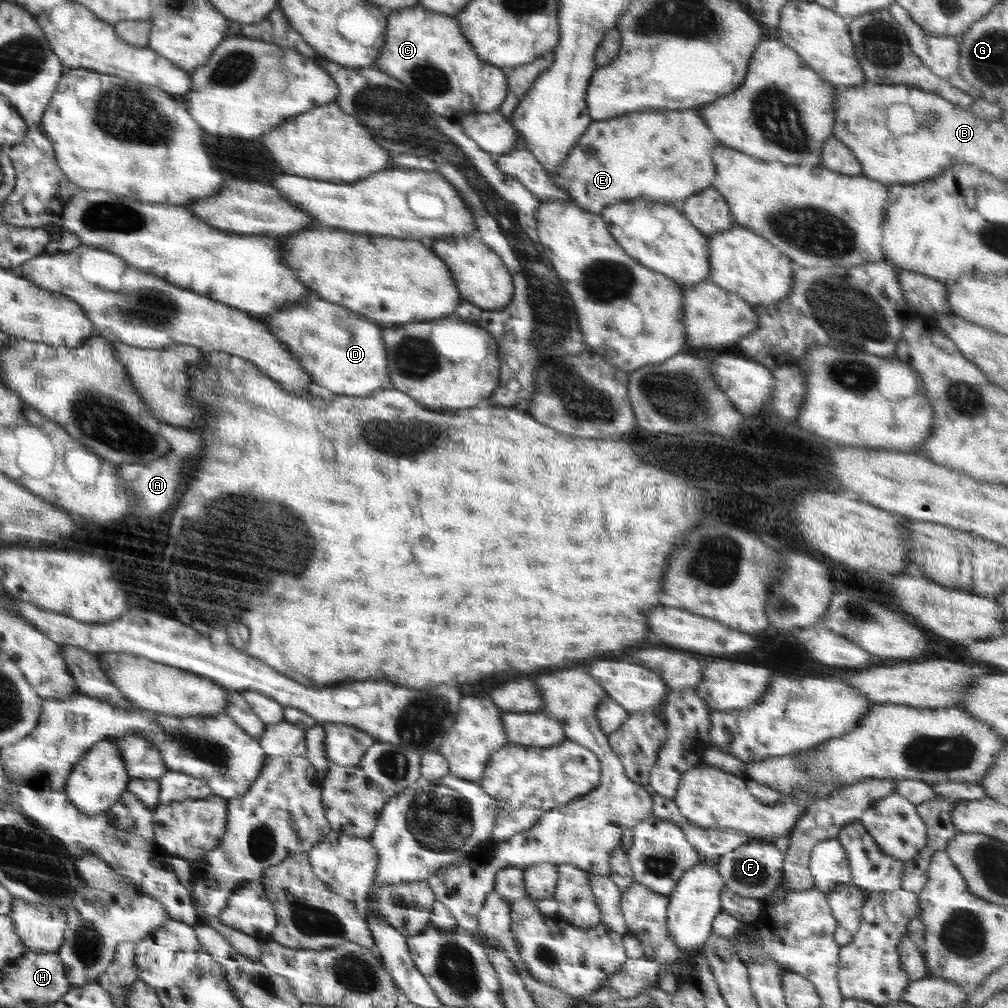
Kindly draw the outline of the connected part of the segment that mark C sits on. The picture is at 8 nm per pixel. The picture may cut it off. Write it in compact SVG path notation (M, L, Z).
M420 6L388 14L386 44L373 66L400 80L436 114L455 120L476 112L499 110L508 94L506 68L478 57L472 43L462 35L458 19Z

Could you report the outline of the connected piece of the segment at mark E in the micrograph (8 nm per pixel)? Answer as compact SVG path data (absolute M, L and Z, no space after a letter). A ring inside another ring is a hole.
M676 109L665 111L652 111L652 110L634 110L634 112L626 112L624 115L614 117L603 121L593 121L590 126L586 128L586 132L576 140L574 148L570 150L568 158L564 160L564 164L560 166L560 170L556 172L556 176L552 178L554 184L560 189L566 191L570 195L570 201L586 211L596 214L601 214L605 206L620 203L620 201L628 199L645 198L655 201L656 203L672 202L672 200L681 200L682 202L708 186L712 187L712 180L716 176L716 168L712 162L712 154L718 146L722 146L720 139L710 132L710 128L704 124L705 120L702 115L698 113L698 109Z

